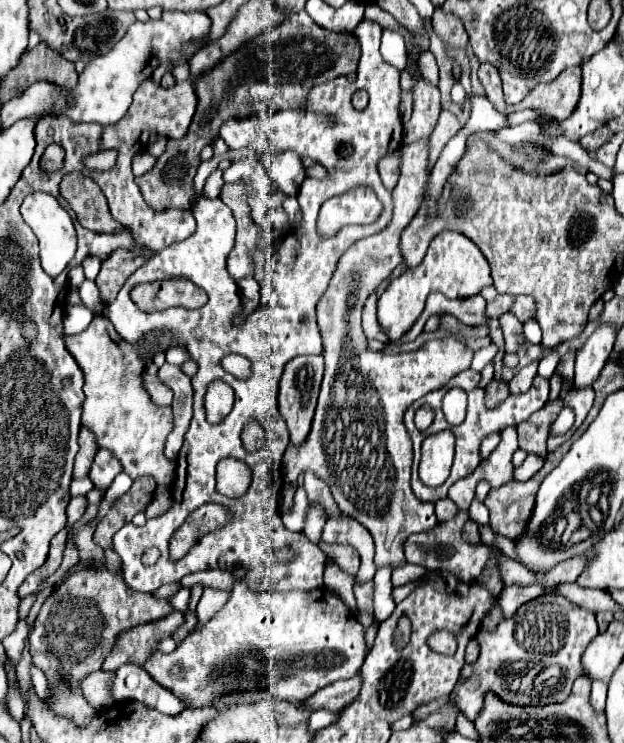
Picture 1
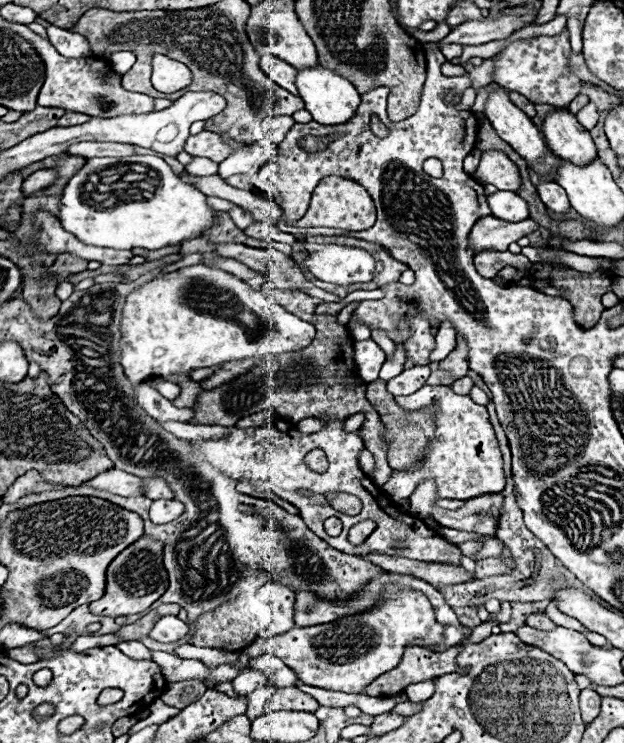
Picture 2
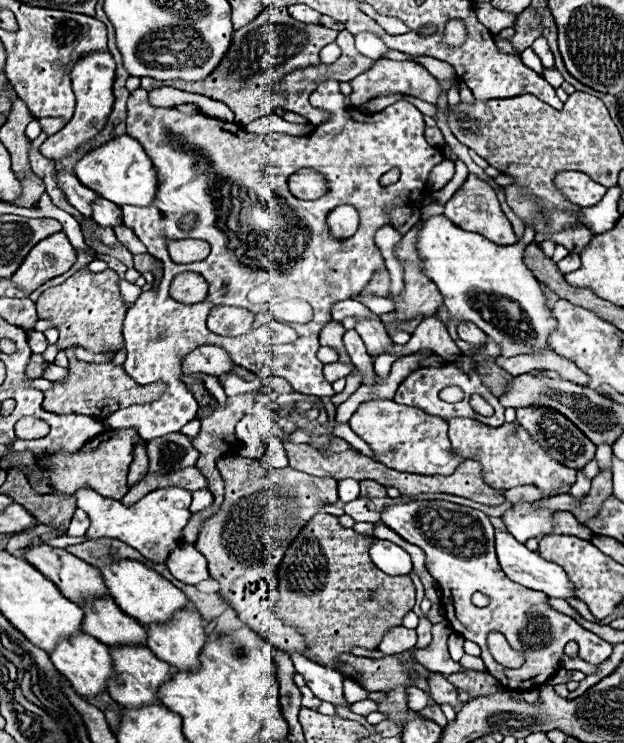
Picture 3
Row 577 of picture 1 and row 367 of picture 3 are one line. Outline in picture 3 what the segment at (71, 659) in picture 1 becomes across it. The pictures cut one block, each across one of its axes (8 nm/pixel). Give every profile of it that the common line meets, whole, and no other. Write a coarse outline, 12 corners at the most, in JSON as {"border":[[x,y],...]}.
{"border":[[78,362],[42,408],[100,418],[154,402],[164,382],[136,384],[122,366]]}

